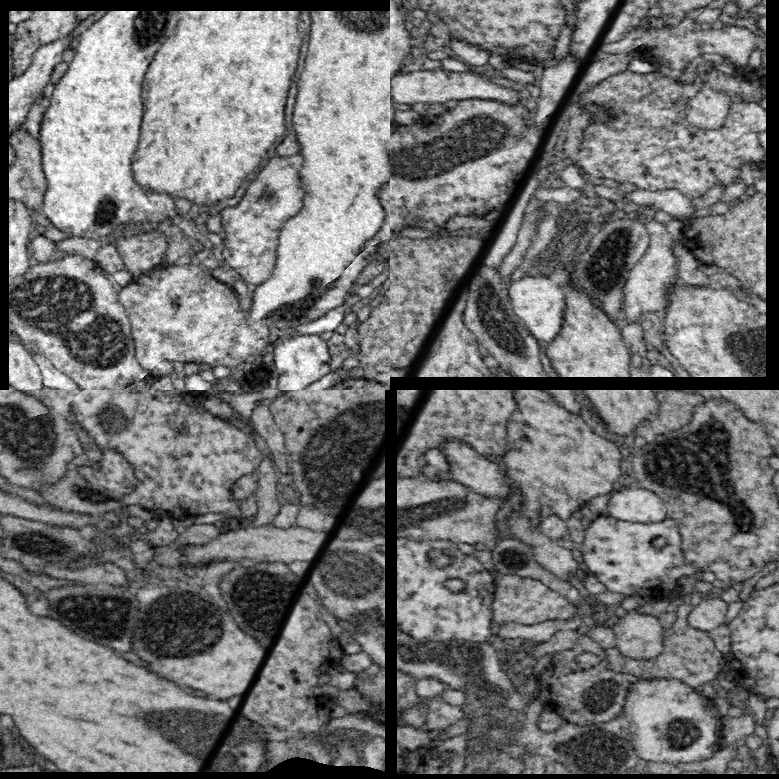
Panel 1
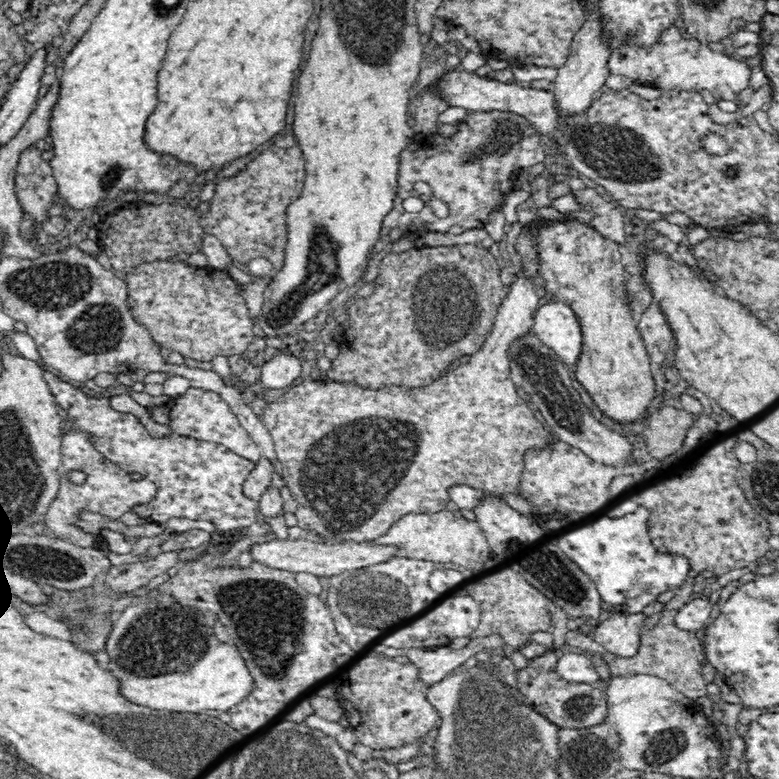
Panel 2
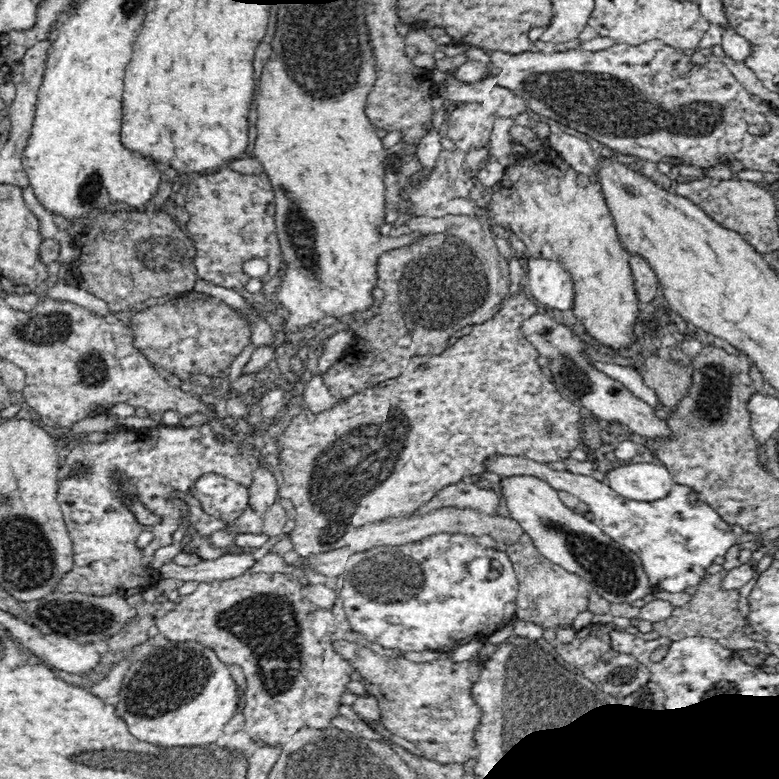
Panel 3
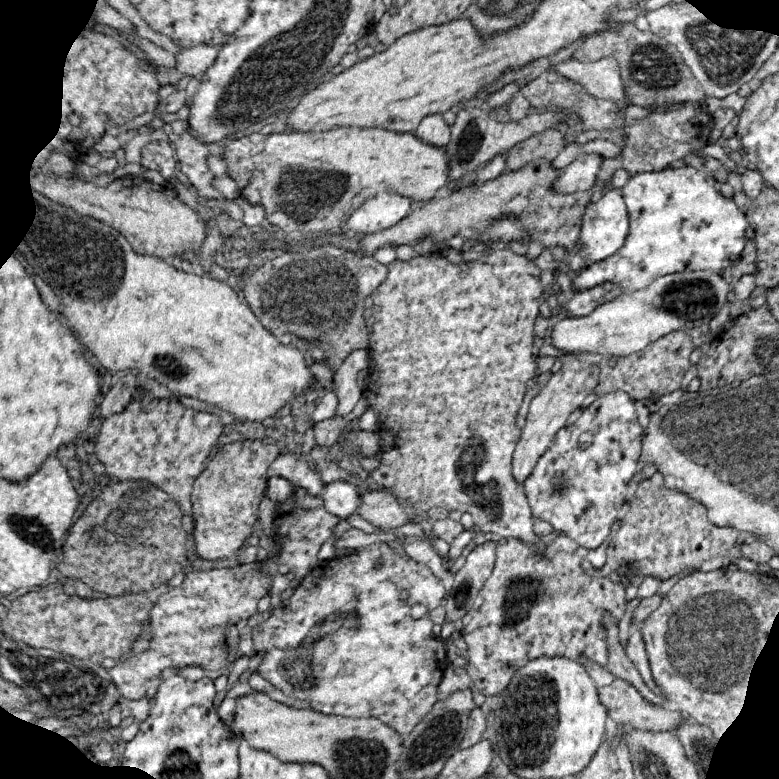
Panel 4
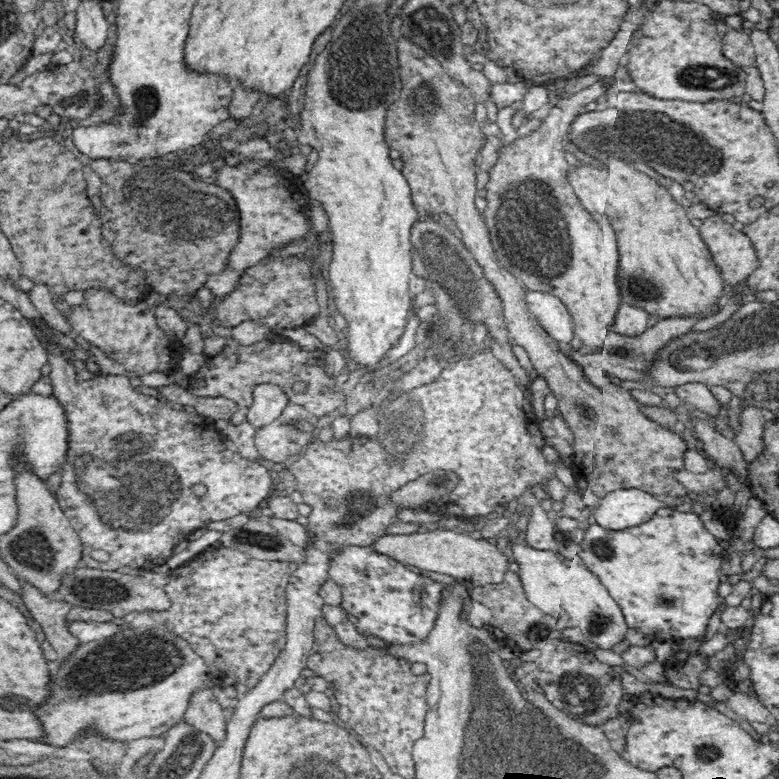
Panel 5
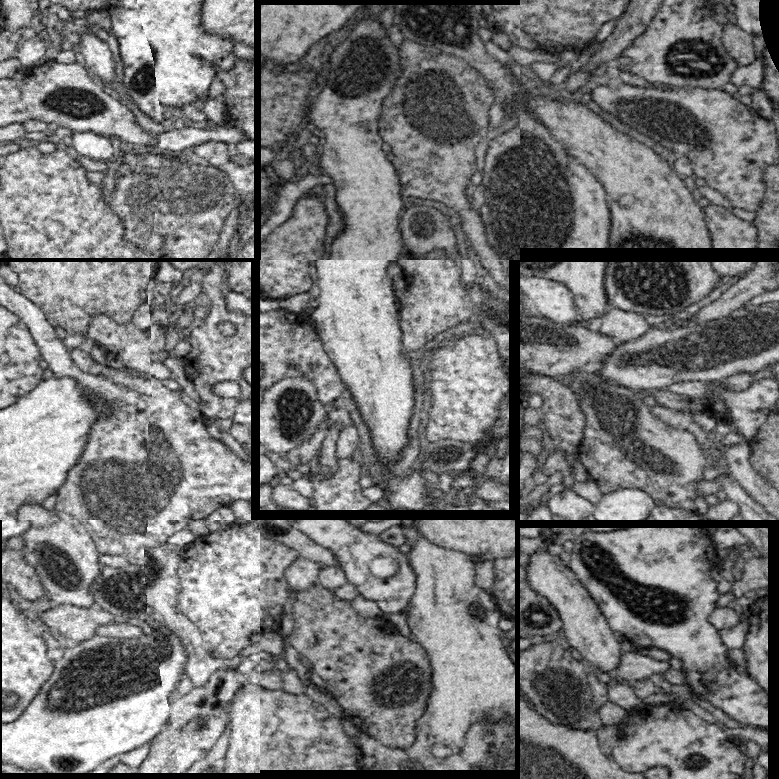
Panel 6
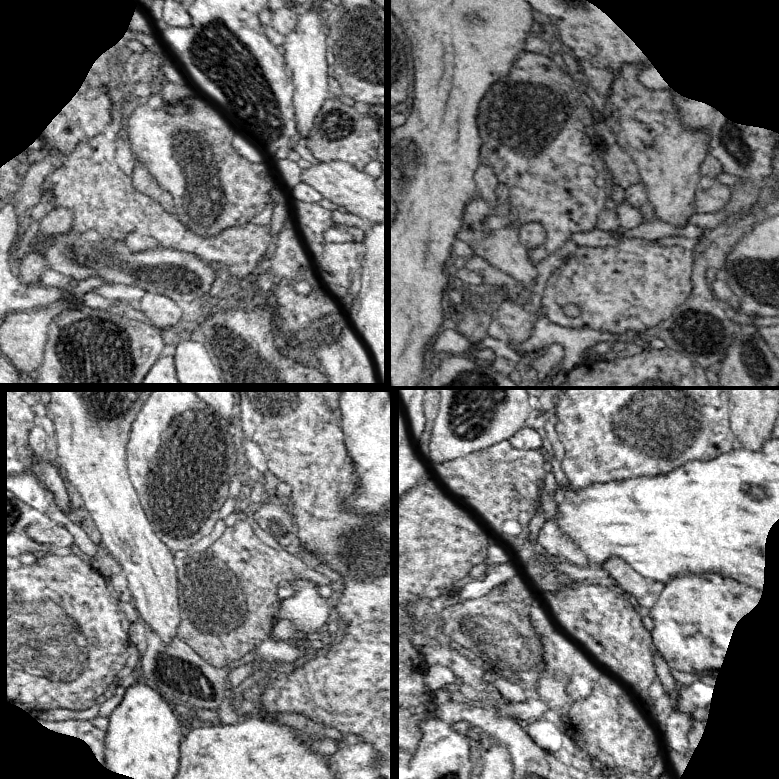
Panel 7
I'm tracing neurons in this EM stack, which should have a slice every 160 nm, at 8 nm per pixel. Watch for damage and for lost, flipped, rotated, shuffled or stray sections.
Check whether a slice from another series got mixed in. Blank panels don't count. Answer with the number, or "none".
none

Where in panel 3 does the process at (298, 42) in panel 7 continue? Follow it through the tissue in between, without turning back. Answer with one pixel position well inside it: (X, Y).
(562, 537)

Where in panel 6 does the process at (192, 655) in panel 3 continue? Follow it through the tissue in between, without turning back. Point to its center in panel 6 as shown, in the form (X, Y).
(108, 696)

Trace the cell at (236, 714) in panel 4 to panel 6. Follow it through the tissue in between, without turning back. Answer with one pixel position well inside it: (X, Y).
(58, 546)

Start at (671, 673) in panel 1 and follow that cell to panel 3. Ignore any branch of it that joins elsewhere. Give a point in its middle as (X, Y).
(713, 614)

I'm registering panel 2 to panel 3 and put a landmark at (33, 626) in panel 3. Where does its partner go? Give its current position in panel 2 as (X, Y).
(18, 571)

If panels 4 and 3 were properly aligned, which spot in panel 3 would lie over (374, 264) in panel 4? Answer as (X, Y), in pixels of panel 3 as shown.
(505, 307)

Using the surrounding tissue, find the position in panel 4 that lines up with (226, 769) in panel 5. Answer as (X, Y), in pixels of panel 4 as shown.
(661, 705)

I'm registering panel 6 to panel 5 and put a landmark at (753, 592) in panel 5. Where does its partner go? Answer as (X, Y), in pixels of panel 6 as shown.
(738, 594)

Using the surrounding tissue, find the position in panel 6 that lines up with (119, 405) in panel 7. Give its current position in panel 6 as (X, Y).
(629, 219)

